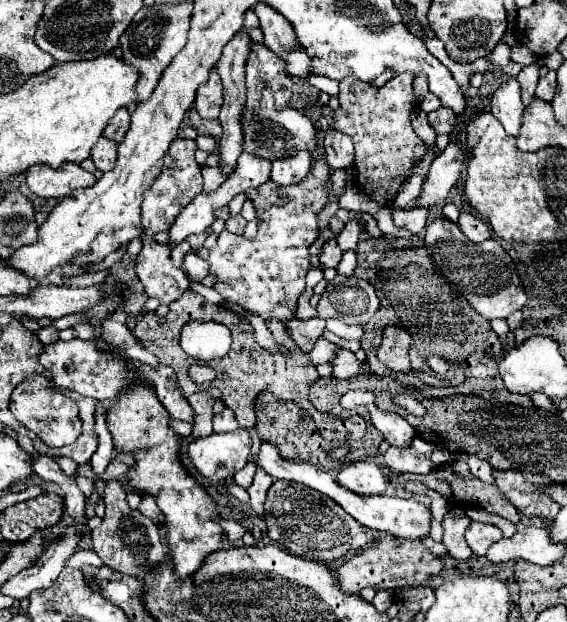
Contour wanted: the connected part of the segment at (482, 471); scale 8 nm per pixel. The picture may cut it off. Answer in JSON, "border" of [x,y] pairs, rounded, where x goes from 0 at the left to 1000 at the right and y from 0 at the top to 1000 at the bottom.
{"border":[[[815,730],[813,738],[820,738],[825,746],[831,760],[852,775],[871,778],[871,768],[868,767],[868,751],[857,741],[845,738],[840,732]]]}

